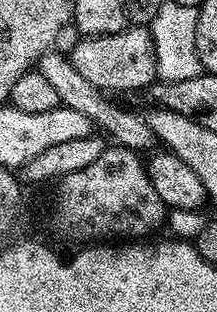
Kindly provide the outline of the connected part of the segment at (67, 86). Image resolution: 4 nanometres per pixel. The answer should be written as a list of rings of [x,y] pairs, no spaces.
[[[57,48],[48,50],[41,58],[39,68],[43,72],[43,76],[47,76],[47,81],[55,87],[55,93],[59,96],[61,105],[67,108],[75,108],[75,112],[83,112],[83,116],[87,116],[89,123],[96,127],[98,131],[108,135],[110,139],[113,137],[112,141],[116,145],[124,146],[125,149],[134,152],[152,151],[155,146],[155,139],[146,115],[144,113],[142,115],[136,114],[133,110],[123,110],[116,106],[109,99],[112,97],[106,96],[99,88],[95,88],[95,84],[91,84],[91,80],[79,76],[79,72],[76,71],[69,58],[64,53],[60,54],[59,51],[60,49]]]

